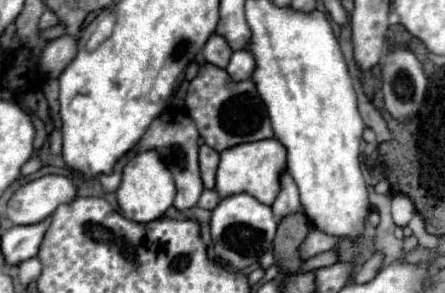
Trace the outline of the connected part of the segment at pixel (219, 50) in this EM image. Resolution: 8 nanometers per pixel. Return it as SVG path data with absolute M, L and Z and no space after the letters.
M212 34L212 38L206 42L202 54L210 64L214 64L218 68L226 68L228 62L230 62L232 50L230 50L230 46L224 38L220 38L218 34Z

